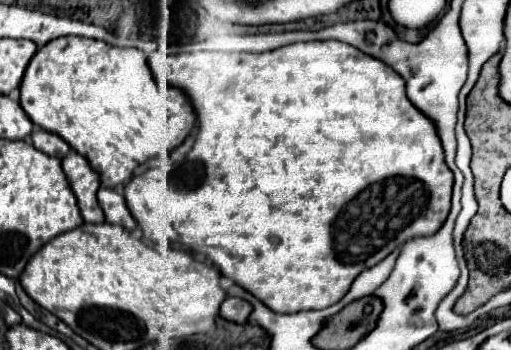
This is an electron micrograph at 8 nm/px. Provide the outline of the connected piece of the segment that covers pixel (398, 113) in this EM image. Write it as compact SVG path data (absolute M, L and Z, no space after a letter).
M306 41L278 47L268 53L180 53L164 55L154 51L148 57L148 65L162 85L180 87L194 105L198 115L198 133L194 149L180 163L166 163L148 169L140 177L132 177L124 189L126 205L136 219L146 241L160 243L168 239L184 245L192 253L208 257L224 277L232 279L268 309L276 313L298 313L306 309L324 309L338 303L350 289L352 281L364 271L380 263L400 243L420 235L432 235L442 227L450 211L452 195L452 171L444 163L444 149L438 139L438 131L430 119L426 119L408 99L406 85L398 75L382 61L358 51L340 41Z

